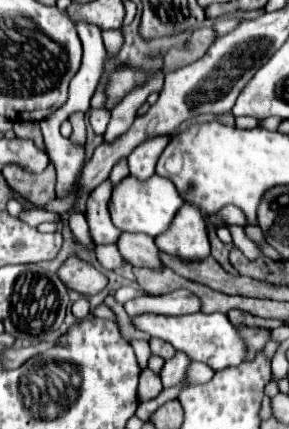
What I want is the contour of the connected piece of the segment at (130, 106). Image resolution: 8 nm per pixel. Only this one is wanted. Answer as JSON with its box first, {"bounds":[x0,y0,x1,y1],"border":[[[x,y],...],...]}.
{"bounds":[104,76,164,144],"border":[[[154,76],[146,86],[130,92],[130,94],[112,110],[110,124],[108,124],[106,132],[104,132],[104,142],[110,144],[110,142],[118,140],[118,138],[132,126],[132,122],[134,122],[134,118],[136,118],[138,106],[140,106],[142,102],[146,102],[146,98],[148,98],[148,94],[150,94],[152,90],[160,90],[162,84],[164,84],[164,78],[162,78],[162,76]]]}

